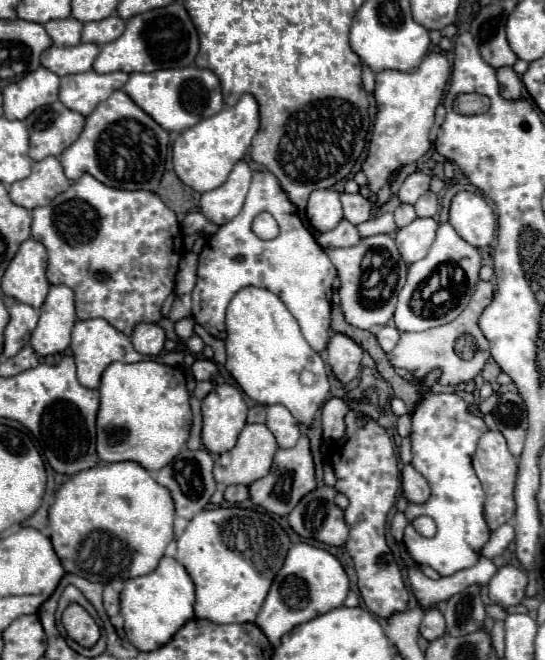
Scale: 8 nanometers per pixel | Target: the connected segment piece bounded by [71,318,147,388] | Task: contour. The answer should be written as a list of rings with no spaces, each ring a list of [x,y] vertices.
[[[93,318],[93,320],[77,320],[73,326],[73,334],[71,334],[71,350],[73,350],[73,358],[77,364],[77,380],[85,386],[85,388],[97,388],[101,382],[101,374],[105,370],[105,366],[109,366],[111,362],[141,362],[147,360],[143,354],[139,354],[133,344],[131,338],[121,334],[119,330],[115,330],[113,326],[109,326],[109,322],[105,322],[103,318]]]

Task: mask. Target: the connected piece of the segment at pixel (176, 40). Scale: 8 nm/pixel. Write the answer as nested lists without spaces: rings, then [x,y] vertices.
[[[173,2],[169,6],[133,16],[127,22],[125,32],[117,40],[101,48],[99,56],[93,62],[93,70],[97,70],[99,74],[107,74],[109,70],[125,70],[127,74],[131,74],[131,72],[155,72],[161,68],[185,68],[195,62],[197,50],[199,50],[197,30],[187,10],[183,8],[183,2]]]

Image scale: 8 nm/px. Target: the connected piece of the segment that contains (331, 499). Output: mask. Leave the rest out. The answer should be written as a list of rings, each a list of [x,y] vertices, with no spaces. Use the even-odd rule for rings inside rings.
[[[321,486],[309,492],[287,516],[289,526],[305,538],[315,538],[331,546],[343,546],[349,528],[343,520],[343,510],[335,504],[337,490]]]

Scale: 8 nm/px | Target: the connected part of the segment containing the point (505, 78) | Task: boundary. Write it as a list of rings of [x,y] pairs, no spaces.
[[[503,66],[503,68],[497,68],[497,80],[501,84],[501,94],[505,98],[511,98],[511,100],[517,100],[521,98],[521,78],[515,74],[515,70],[511,66]]]

